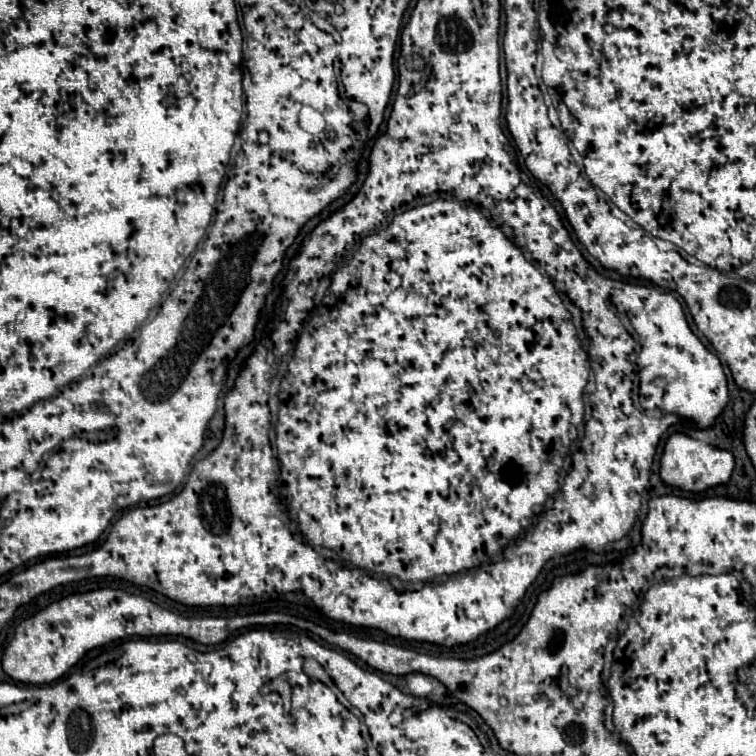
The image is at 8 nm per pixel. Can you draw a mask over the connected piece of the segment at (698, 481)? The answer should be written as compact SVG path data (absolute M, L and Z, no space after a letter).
M672 434L666 442L664 454L660 458L660 478L664 484L672 488L680 488L684 492L700 494L706 492L708 488L726 484L730 480L734 468L734 458L726 450L716 450L700 440L694 440L684 434Z

